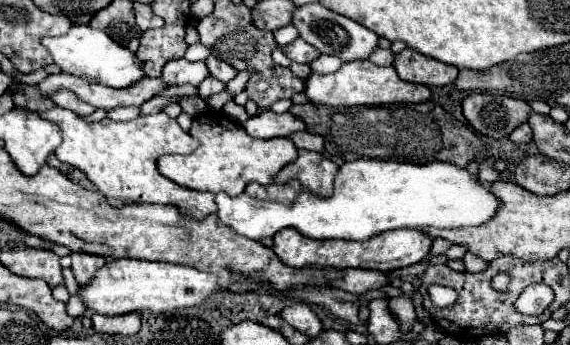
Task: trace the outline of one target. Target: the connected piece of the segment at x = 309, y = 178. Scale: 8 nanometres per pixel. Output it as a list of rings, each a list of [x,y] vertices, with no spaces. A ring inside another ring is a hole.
[[[298,151],[298,159],[286,167],[280,169],[276,175],[276,183],[288,183],[290,179],[298,179],[302,187],[318,197],[330,197],[334,187],[334,175],[338,171],[338,165],[330,159],[322,157],[320,153],[312,151]]]

